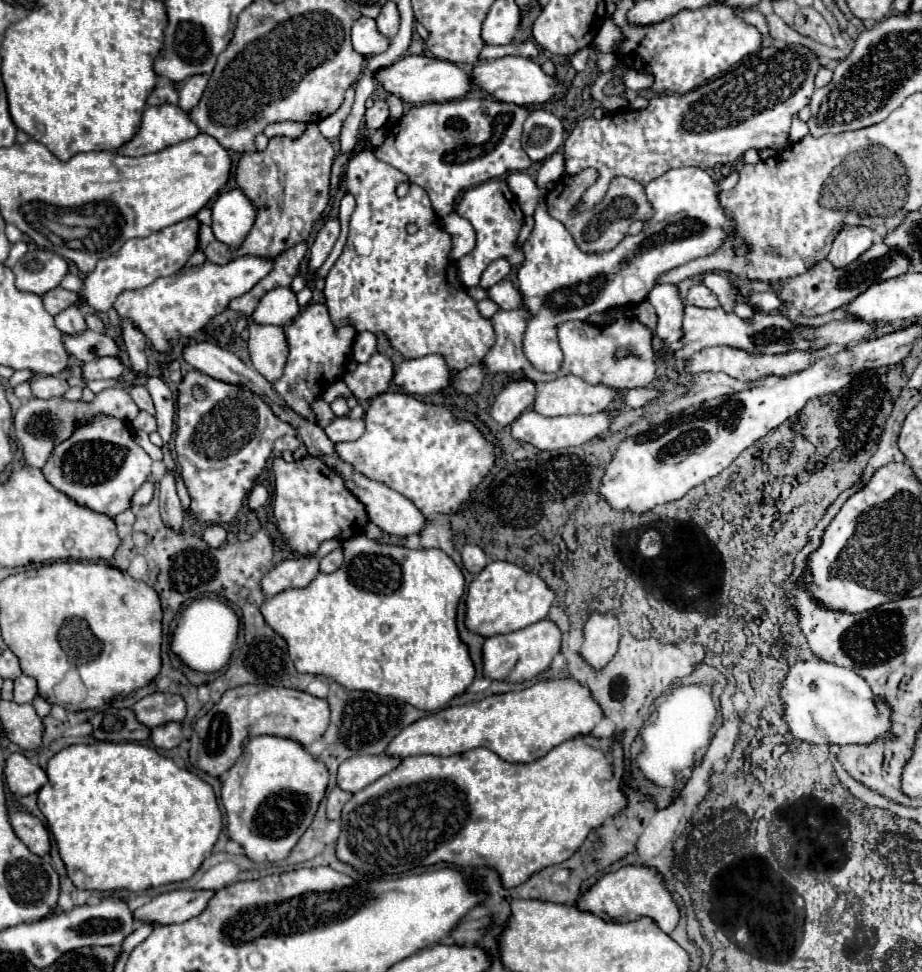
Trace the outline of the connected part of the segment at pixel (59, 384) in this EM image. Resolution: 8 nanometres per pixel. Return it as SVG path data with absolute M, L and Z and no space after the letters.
M36 376L32 382L32 392L36 398L60 398L68 392L68 382L66 378L58 376Z

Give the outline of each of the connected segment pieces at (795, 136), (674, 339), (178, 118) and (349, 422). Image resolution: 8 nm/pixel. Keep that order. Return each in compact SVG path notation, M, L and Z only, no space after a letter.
M794 120L792 122L792 128L790 128L790 140L796 144L796 142L800 142L804 136L808 134L808 126L806 126L806 122L802 122L802 120Z
M658 284L650 294L648 302L654 306L658 324L652 332L652 338L660 338L664 346L654 350L656 358L670 358L676 350L684 348L684 300L676 284Z
M146 106L138 134L128 144L118 148L118 152L124 156L144 156L178 144L182 140L190 140L198 132L198 126L180 106Z
M334 418L326 428L326 436L332 442L348 442L348 440L358 440L364 432L364 420L352 420L352 418Z

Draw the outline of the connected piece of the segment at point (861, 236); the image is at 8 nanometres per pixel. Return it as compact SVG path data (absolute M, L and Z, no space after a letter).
M850 226L844 228L832 244L832 250L828 254L828 262L834 268L844 268L850 262L854 262L860 254L864 254L874 242L874 232L864 226Z

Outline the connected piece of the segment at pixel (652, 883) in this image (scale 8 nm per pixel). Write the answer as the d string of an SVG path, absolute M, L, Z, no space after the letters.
M622 866L616 872L604 874L578 902L580 910L588 910L612 920L636 920L640 916L652 916L664 932L672 932L680 920L680 908L674 902L670 890L664 886L662 876L650 866Z

